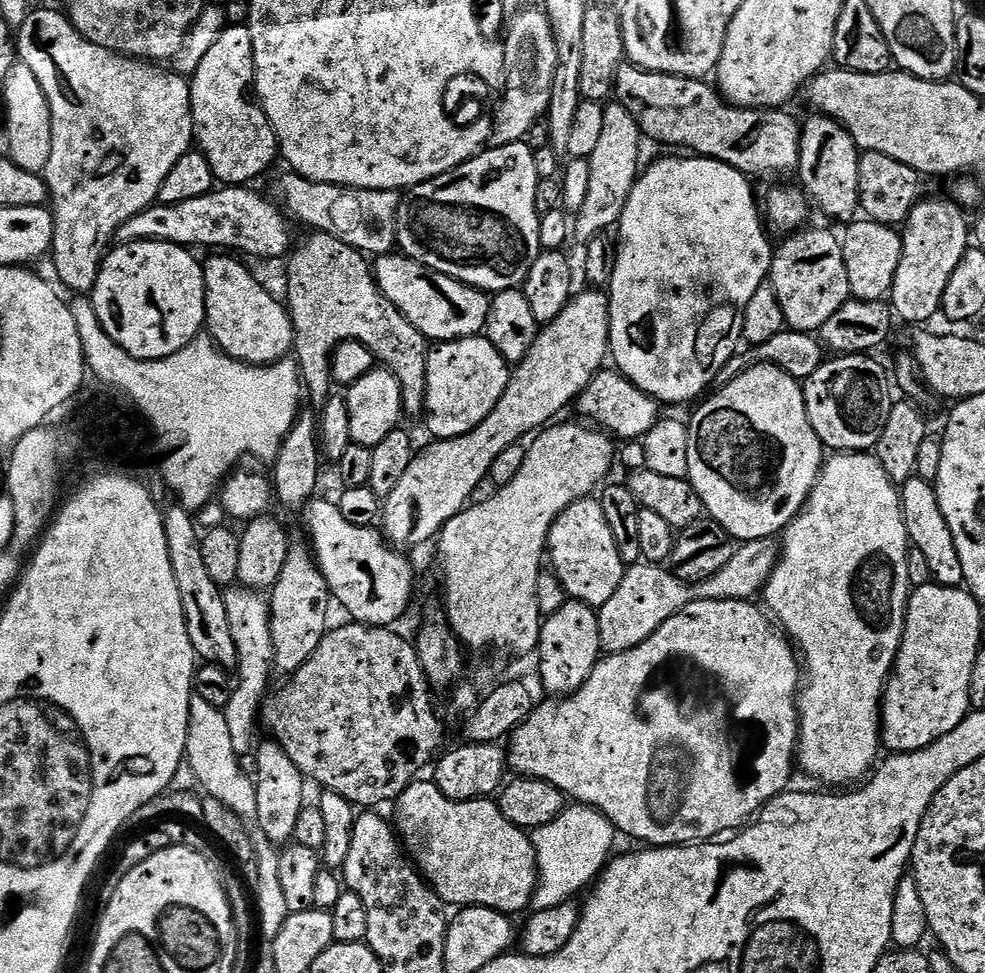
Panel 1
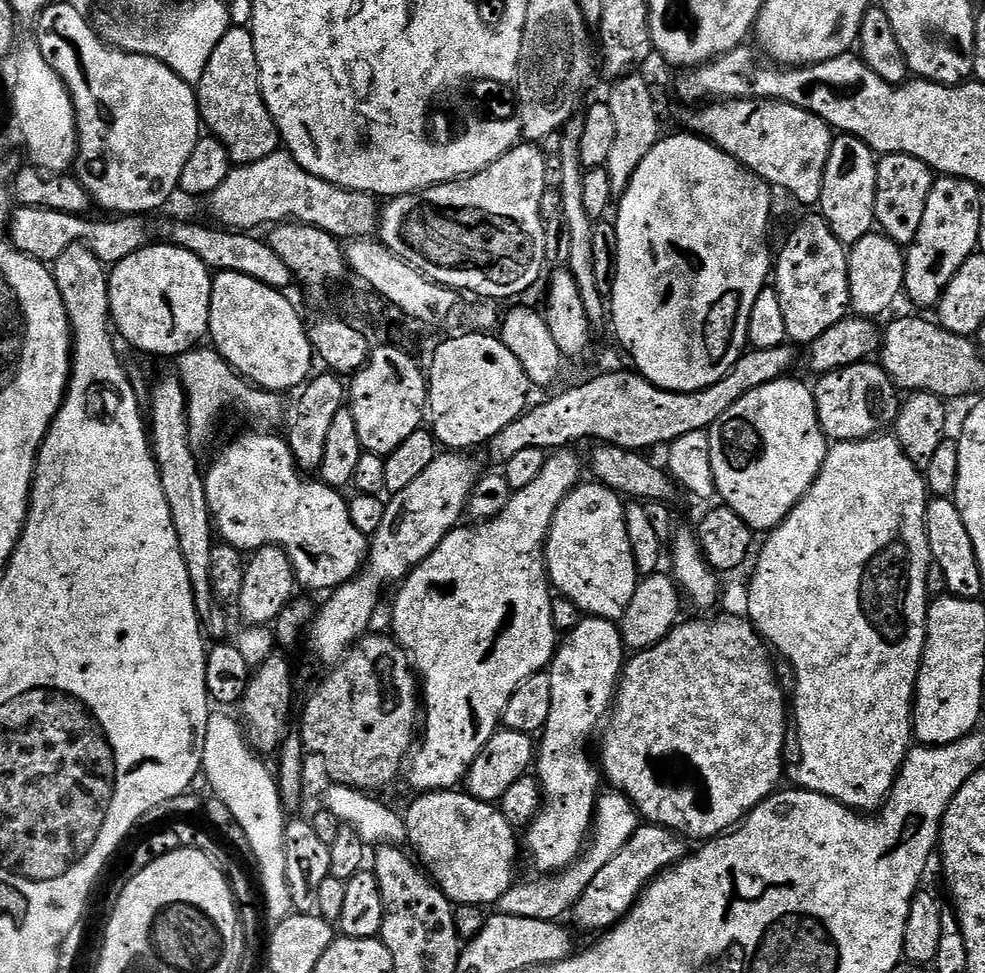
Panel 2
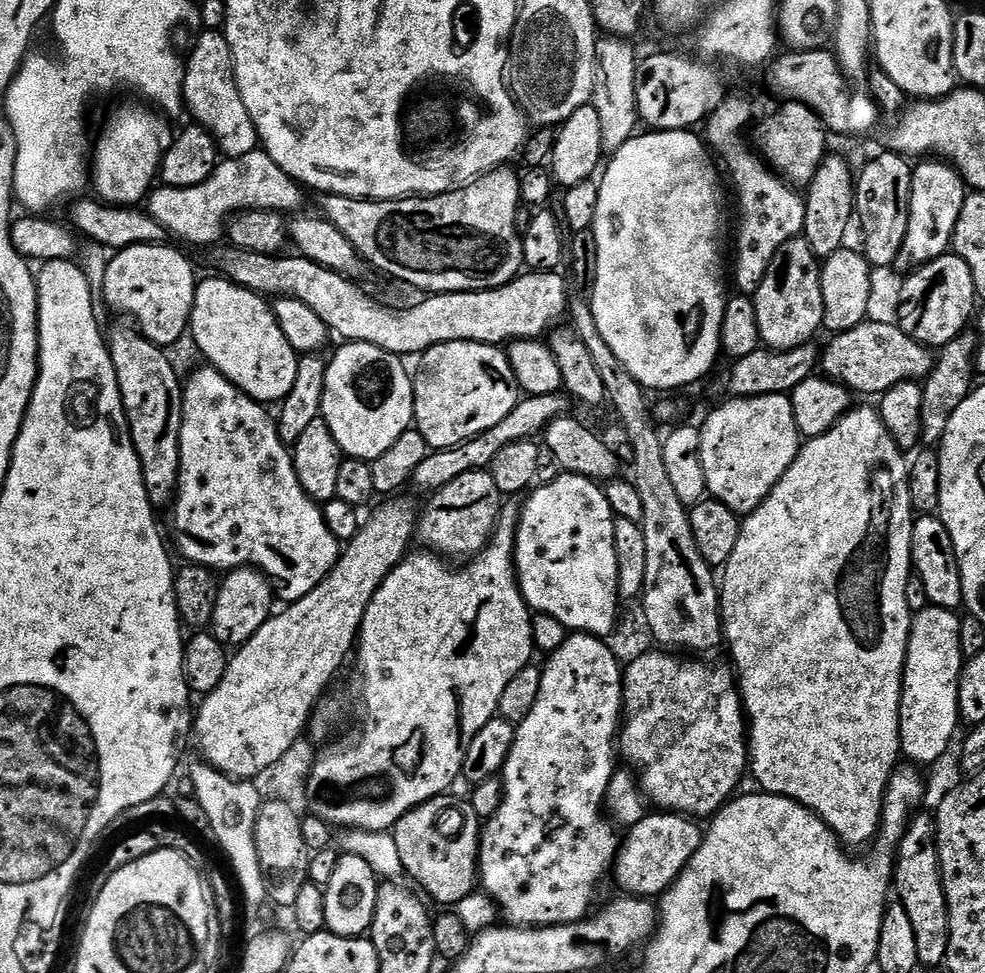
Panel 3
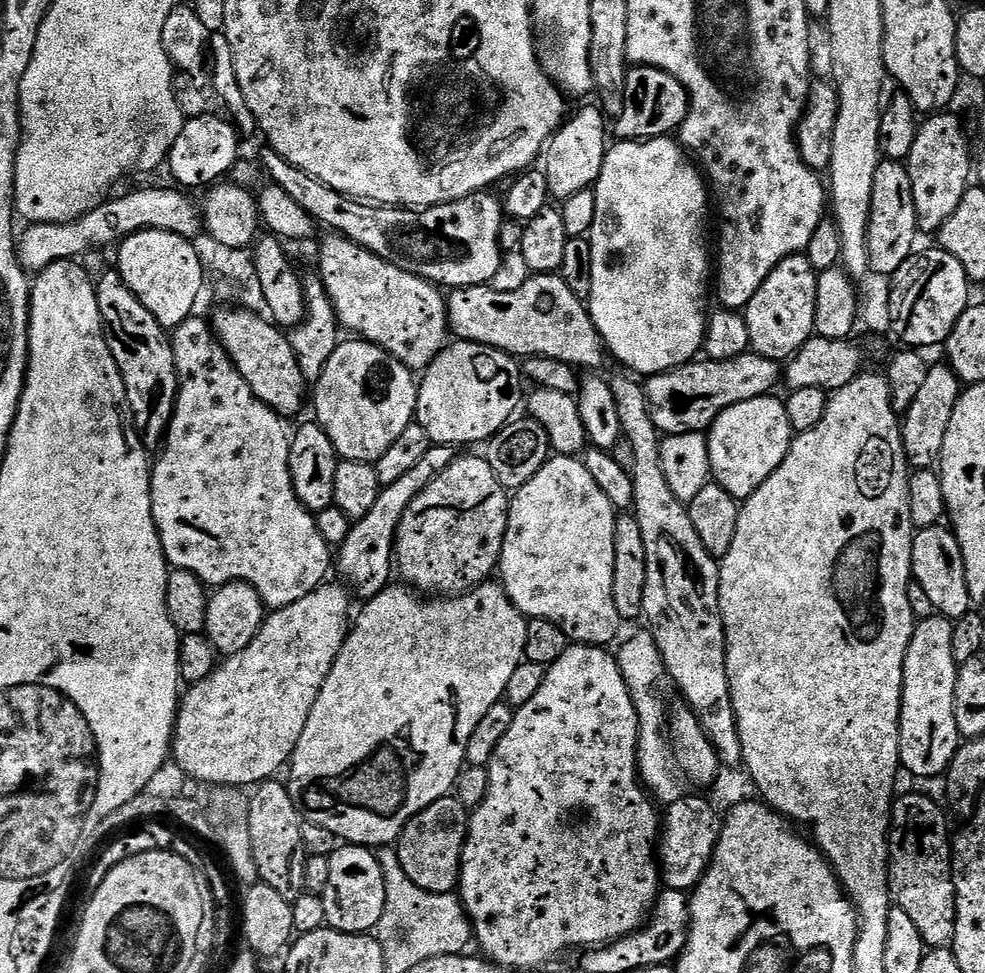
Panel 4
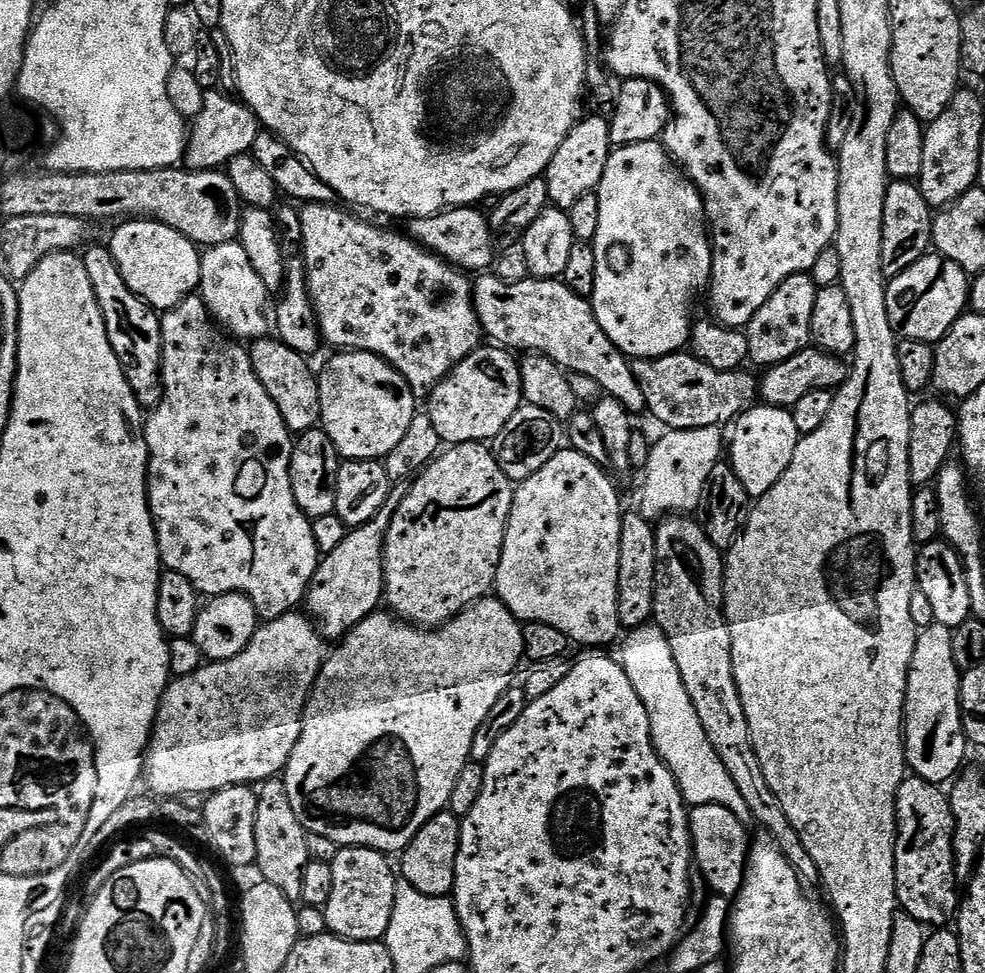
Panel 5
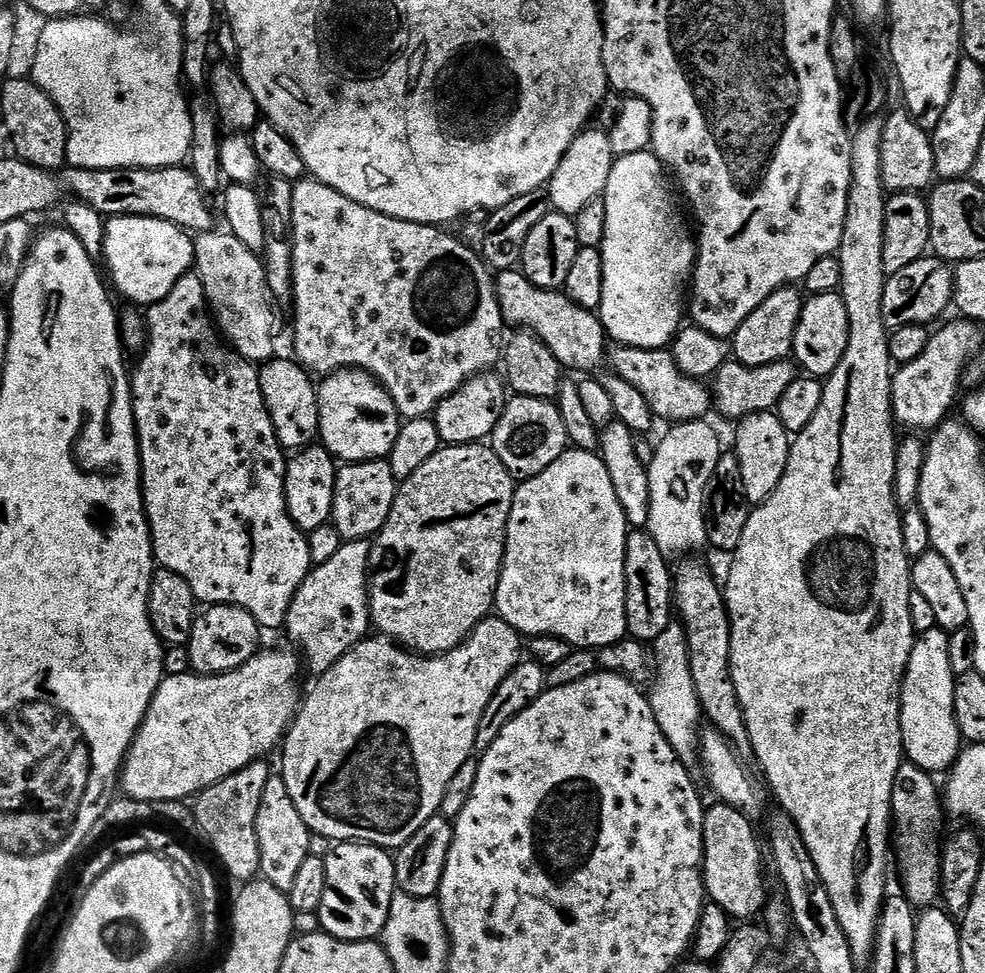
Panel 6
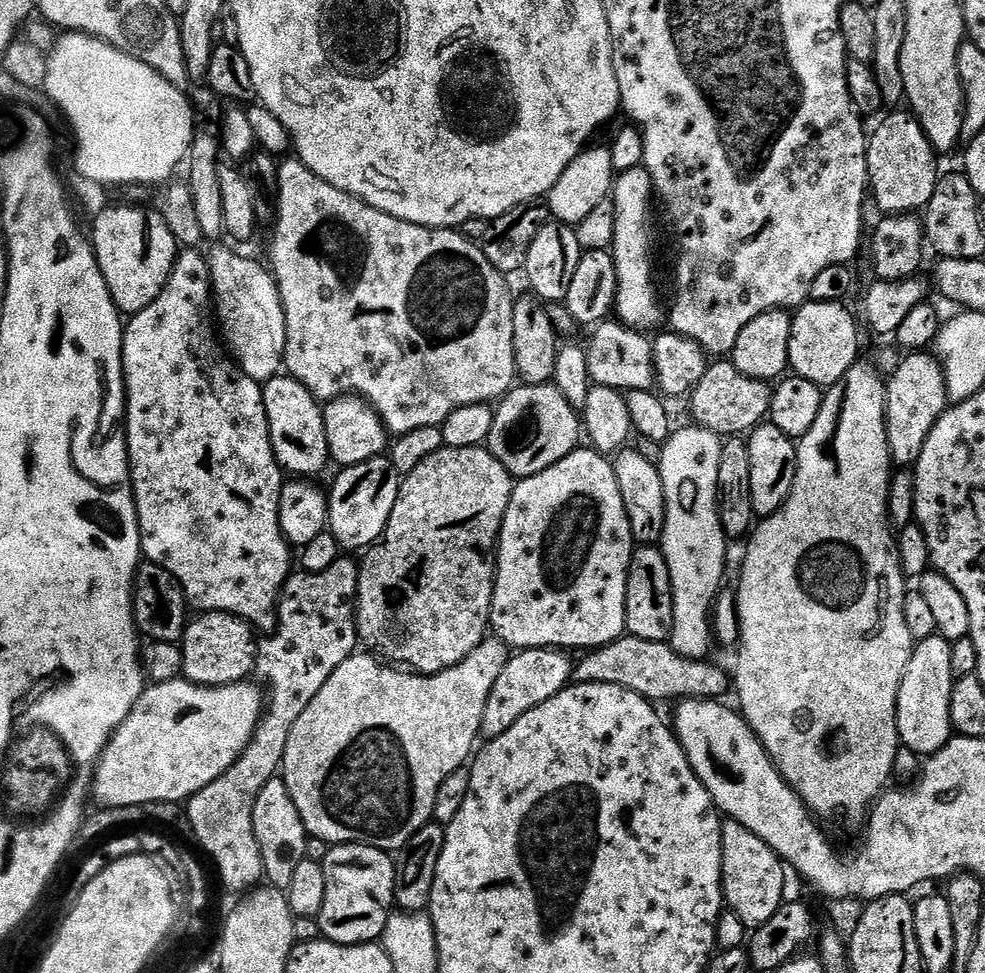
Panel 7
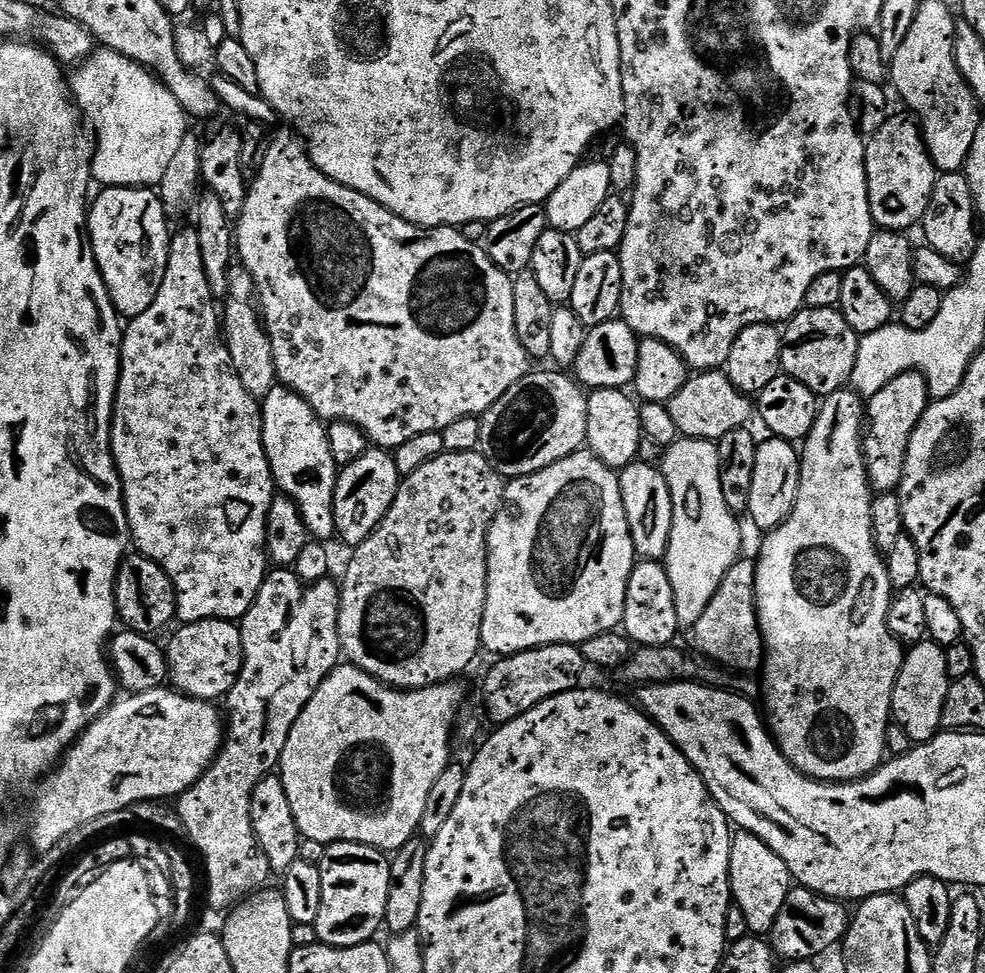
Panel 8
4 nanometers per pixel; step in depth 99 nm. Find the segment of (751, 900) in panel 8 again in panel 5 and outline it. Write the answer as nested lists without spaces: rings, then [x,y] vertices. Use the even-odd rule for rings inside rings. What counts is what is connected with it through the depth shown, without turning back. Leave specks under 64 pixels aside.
[[[708,803],[689,809],[689,828],[693,867],[697,875],[702,876],[712,891],[728,898],[735,897],[744,880],[744,868],[750,847],[747,825],[735,817],[728,807]]]

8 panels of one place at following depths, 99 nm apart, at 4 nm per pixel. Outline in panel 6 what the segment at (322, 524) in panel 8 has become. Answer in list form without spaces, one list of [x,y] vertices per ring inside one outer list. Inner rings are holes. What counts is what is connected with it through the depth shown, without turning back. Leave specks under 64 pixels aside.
[[[273,358],[259,369],[262,398],[268,407],[268,413],[281,448],[299,450],[315,445],[320,435],[318,406],[316,405],[317,385],[313,377],[301,368],[295,359],[280,359]]]

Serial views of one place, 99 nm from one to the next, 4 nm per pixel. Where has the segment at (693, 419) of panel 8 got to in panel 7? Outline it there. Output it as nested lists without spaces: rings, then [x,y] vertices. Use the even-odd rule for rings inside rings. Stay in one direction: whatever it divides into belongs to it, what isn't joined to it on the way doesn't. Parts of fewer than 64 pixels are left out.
[[[720,358],[709,363],[702,382],[690,394],[692,416],[699,427],[721,438],[740,438],[765,423],[772,406],[773,389],[765,381],[751,380],[732,365],[731,359]]]

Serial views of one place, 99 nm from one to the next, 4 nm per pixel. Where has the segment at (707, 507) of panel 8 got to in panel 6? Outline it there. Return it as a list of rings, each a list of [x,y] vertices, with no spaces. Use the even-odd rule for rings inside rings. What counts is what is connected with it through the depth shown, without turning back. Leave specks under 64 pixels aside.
[[[707,419],[703,420],[690,420],[687,422],[677,423],[660,442],[655,445],[655,452],[653,454],[653,461],[647,467],[648,470],[648,523],[646,525],[646,531],[654,538],[654,542],[658,542],[658,546],[665,554],[673,554],[672,552],[684,552],[680,554],[692,554],[695,548],[705,547],[708,544],[708,521],[706,519],[706,501],[708,498],[708,484],[712,480],[714,470],[720,464],[720,457],[722,455],[722,449],[720,449],[720,436],[714,429],[708,425]],[[679,622],[669,624],[668,629],[654,641],[654,679],[651,684],[652,689],[647,689],[646,699],[666,742],[670,742],[684,765],[695,765],[702,735],[702,713],[692,682],[692,672],[688,669],[688,633]]]

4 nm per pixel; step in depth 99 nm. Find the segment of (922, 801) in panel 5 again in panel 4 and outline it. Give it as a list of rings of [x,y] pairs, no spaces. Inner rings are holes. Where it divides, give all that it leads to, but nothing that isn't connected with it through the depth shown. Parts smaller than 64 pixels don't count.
[[[909,791],[893,801],[892,823],[889,829],[888,887],[895,907],[906,911],[926,942],[933,947],[945,947],[956,929],[956,883],[952,873],[952,834],[948,832],[948,818],[943,805],[930,797]]]

